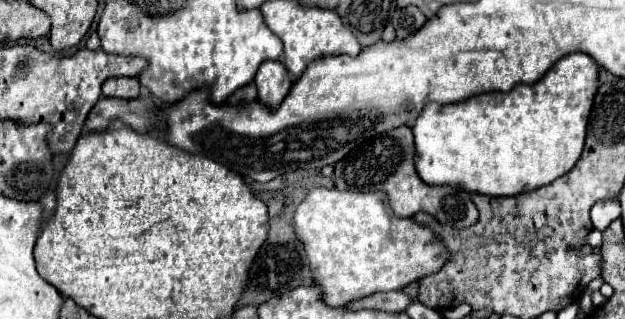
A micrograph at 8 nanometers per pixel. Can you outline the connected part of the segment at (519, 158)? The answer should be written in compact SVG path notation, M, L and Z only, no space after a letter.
M568 54L532 86L516 84L510 92L476 94L454 104L430 102L412 128L418 176L426 184L450 184L484 196L516 196L546 186L578 162L596 90L598 64L588 54Z

